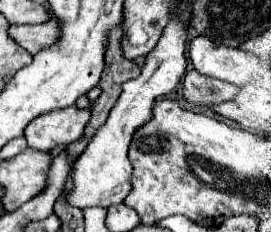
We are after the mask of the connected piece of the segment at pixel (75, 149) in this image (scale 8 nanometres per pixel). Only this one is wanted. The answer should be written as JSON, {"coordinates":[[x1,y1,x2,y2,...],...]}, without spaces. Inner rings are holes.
{"coordinates":[[118,26,116,30,112,30,110,42,108,42,108,52,106,52,106,68,102,72,100,78,100,88,102,94,98,100,92,102,92,118,82,134,80,140,76,140,74,144,70,144,66,148,68,154,68,162,70,162,70,170,74,166,74,160,86,150,90,138,96,134,96,130,106,122,108,112,112,110,112,106,116,104,118,96,122,94,122,84,134,76,138,76,140,66,136,66,132,60,122,58,120,52,120,44,122,44,122,26]]}

